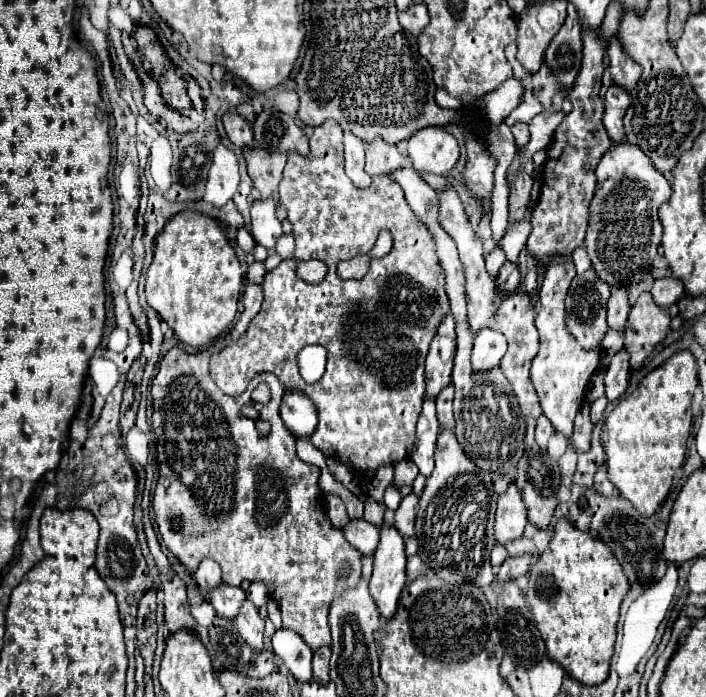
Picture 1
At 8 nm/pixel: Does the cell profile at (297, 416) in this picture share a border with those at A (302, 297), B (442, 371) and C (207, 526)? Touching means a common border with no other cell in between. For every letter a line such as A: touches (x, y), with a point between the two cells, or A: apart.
A: touches (312, 404)
B: apart
C: touches (282, 419)

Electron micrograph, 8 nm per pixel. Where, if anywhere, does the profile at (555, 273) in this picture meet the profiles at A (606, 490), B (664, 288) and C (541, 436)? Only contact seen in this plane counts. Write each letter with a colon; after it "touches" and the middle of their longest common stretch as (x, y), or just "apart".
A: apart
B: apart
C: touches (549, 421)

